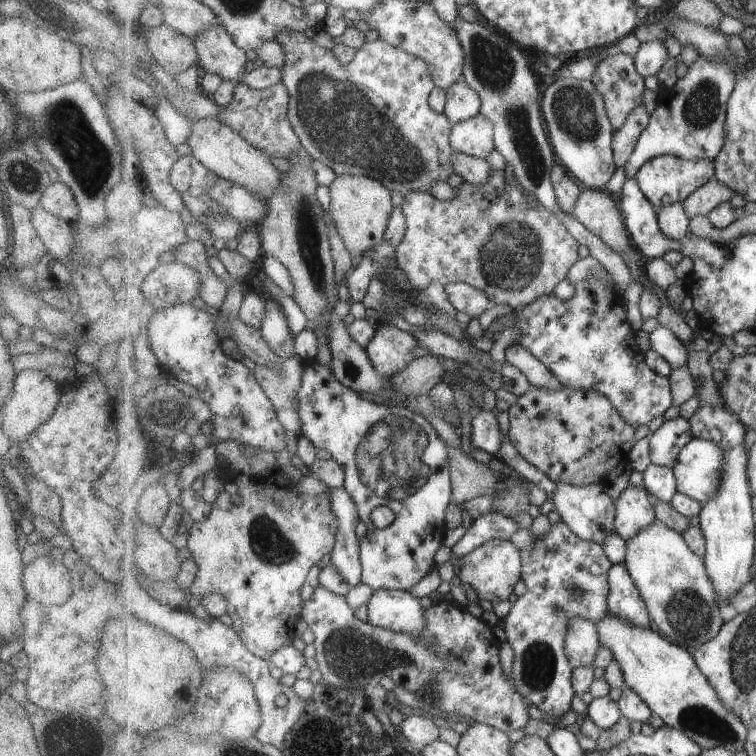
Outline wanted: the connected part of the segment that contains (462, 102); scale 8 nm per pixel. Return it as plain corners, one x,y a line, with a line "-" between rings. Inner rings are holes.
459,80
446,89
444,113
453,124
480,114
482,98
467,80

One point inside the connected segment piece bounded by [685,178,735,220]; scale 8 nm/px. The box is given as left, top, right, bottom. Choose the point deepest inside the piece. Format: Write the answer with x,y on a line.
703,200

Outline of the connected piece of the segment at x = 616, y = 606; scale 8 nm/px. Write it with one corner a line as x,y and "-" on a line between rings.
623,563
614,565
610,570
610,593
607,602
611,614
617,614
625,622
643,628
654,627
653,619
649,616
647,604
641,596
639,587

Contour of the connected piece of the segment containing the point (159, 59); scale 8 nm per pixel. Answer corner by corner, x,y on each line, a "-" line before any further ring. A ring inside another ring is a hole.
163,23
161,26
150,29
148,36
148,49
154,54
155,62
173,77
185,72
193,65
199,65
199,51
194,40
181,34
173,26

